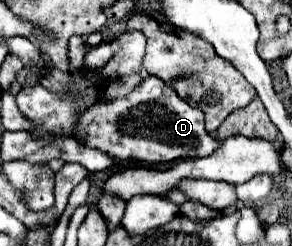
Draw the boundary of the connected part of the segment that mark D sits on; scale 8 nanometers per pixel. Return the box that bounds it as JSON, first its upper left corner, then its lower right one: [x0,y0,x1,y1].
[75,77,219,163]

